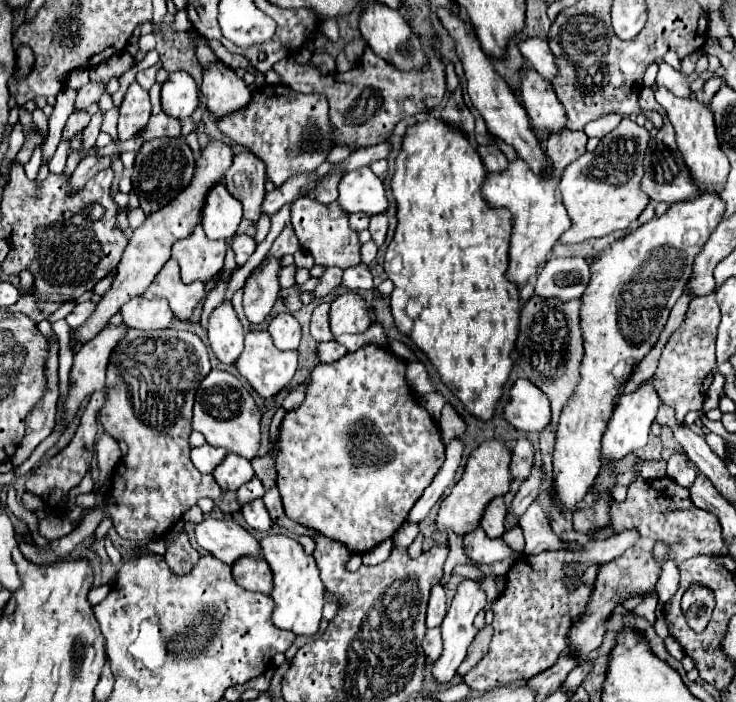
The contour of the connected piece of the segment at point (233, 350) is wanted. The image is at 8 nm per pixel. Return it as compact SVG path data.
M223 300L209 316L209 344L223 364L233 364L243 352L243 324L229 300Z

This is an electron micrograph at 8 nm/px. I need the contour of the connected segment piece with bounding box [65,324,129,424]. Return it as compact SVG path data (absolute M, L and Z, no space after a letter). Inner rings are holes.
M105 326L93 340L89 340L79 354L75 354L73 368L71 368L71 380L75 382L73 388L69 388L69 398L65 402L67 410L67 424L73 420L81 400L85 396L91 396L93 390L101 390L105 386L105 374L107 364L113 348L119 344L119 340L127 334L129 326Z

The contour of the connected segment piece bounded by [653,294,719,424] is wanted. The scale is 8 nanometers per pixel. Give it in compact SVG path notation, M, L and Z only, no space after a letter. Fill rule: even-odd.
M707 294L707 296L693 298L685 314L685 320L671 334L669 342L661 352L661 360L653 376L653 382L655 388L659 390L661 400L675 410L675 418L679 424L683 424L683 418L689 410L699 410L703 406L705 394L701 388L709 388L713 382L713 374L717 370L715 366L717 324L719 324L719 306L715 302L715 296Z

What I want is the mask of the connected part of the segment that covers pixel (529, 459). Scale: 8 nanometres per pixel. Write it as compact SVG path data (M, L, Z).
M519 438L511 450L511 464L509 472L515 480L525 480L533 466L533 446L527 438Z

